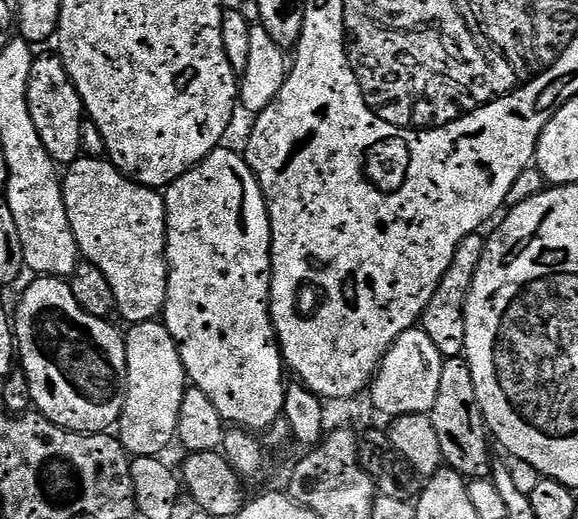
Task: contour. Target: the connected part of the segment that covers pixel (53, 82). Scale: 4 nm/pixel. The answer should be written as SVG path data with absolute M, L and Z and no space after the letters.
M38 56L33 62L27 107L31 107L31 120L35 122L35 131L39 131L39 139L43 139L43 147L47 147L47 155L58 166L68 167L83 155L83 123L87 114L71 75L67 75L67 67L60 56L52 56Z

